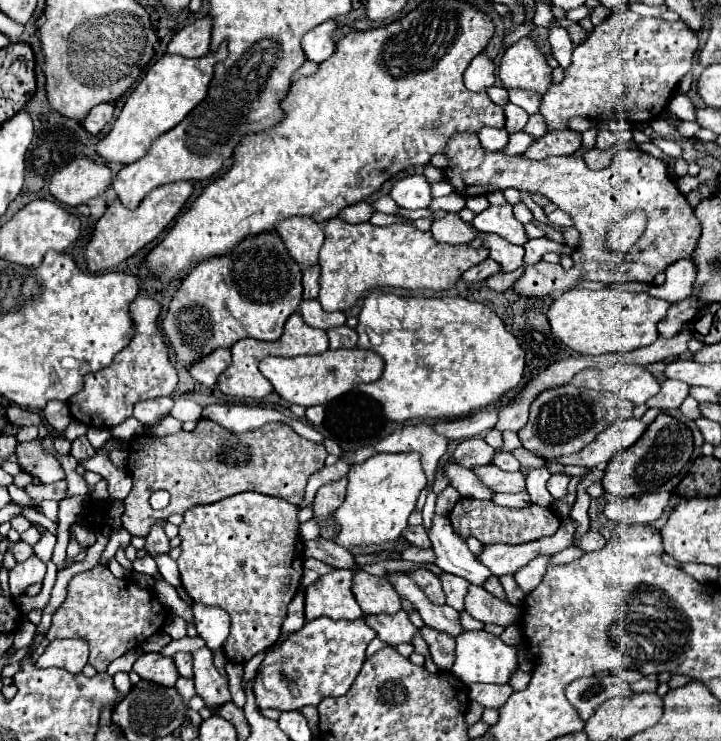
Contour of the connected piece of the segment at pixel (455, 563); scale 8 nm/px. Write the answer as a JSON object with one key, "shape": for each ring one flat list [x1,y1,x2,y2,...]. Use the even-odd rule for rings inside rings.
{"shape":[[435,515,429,539,437,555,437,567,441,571,463,577,471,585,483,587,485,581,491,577,491,571,479,559,475,559,475,555,467,549,465,541,457,537,459,535,455,535,447,517]]}

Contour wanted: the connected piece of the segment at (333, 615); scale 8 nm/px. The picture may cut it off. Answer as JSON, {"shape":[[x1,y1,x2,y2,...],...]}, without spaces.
{"shape":[[335,569,305,589,305,621,313,621,317,617,351,621,361,615,363,611,351,593,349,569]]}

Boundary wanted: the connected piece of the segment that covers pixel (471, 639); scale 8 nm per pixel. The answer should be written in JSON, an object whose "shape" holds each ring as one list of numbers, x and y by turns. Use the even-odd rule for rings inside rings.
{"shape":[[465,631,455,641,457,641,457,659,451,671,465,685,471,685,471,683,505,685,509,683,511,675,517,671,517,649,511,645,505,645,499,637,487,631]]}

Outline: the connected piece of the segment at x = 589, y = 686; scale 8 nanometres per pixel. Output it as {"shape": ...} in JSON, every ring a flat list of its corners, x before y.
{"shape":[[617,675,581,677,565,687,565,697,575,707,575,711,583,721,587,721,597,711,597,707,607,699,629,697,629,695,633,695,633,691]]}

